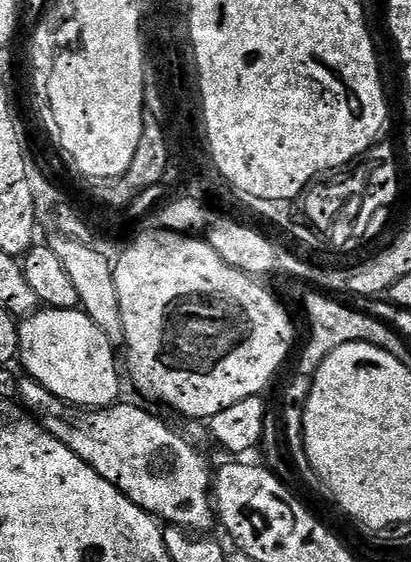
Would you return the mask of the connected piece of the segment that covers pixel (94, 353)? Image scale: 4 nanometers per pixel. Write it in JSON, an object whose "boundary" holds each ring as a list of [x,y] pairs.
{"boundary":[[[41,306],[30,315],[25,315],[19,320],[18,330],[20,333],[20,350],[18,352],[18,363],[24,366],[23,374],[29,379],[38,381],[38,385],[45,387],[50,393],[54,393],[54,397],[58,397],[64,403],[70,403],[74,407],[87,407],[95,409],[98,407],[110,407],[113,403],[121,398],[120,395],[120,375],[122,379],[122,371],[116,368],[116,351],[114,341],[110,337],[106,337],[106,333],[102,333],[102,329],[98,329],[98,325],[94,325],[94,321],[90,321],[90,317],[85,311],[71,307],[70,309],[58,309],[57,307]]]}

